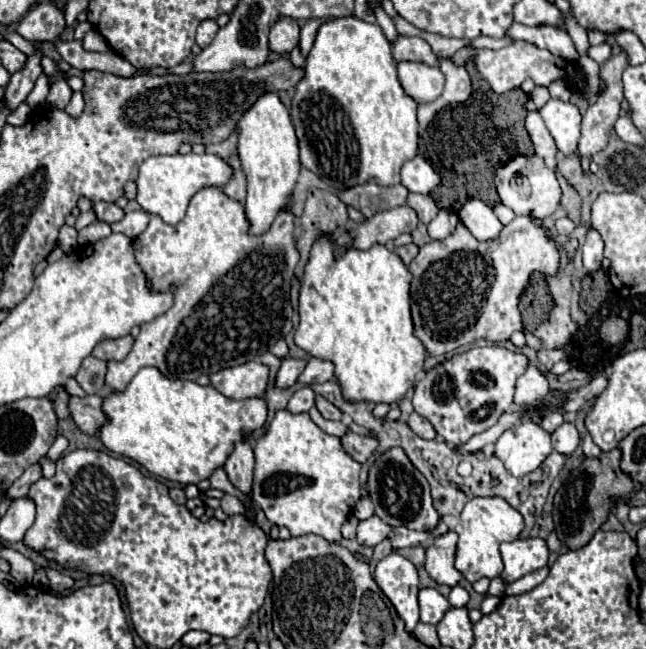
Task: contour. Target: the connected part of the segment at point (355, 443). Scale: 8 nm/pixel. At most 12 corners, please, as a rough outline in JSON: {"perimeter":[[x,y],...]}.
{"perimeter":[[353,434],[341,436],[341,448],[357,462],[365,462],[377,440]]}

